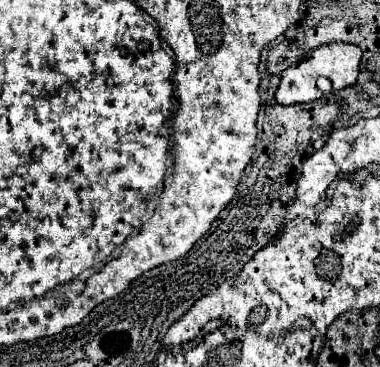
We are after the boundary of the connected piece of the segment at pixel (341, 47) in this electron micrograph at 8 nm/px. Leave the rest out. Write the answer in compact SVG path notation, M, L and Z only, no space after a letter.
M335 42L335 44L325 44L323 48L315 48L311 52L307 52L299 64L293 64L291 68L287 68L281 74L281 84L277 88L275 100L279 104L301 104L301 102L313 102L317 98L321 98L321 90L315 86L315 80L319 76L327 76L333 84L333 90L341 90L347 86L353 86L357 82L357 74L359 74L359 62L361 62L361 48L355 44L347 44L347 42Z

